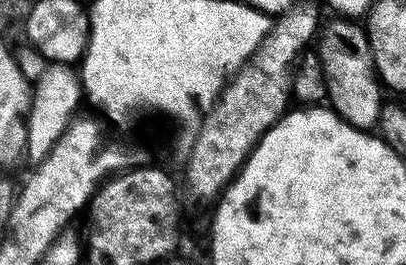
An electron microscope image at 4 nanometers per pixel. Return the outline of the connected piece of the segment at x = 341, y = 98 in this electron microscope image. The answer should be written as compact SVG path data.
M337 19L333 25L333 42L325 49L325 73L331 92L331 101L339 116L353 125L369 131L381 117L381 93L383 86L377 75L373 58L373 43L368 32L365 33L353 19Z

